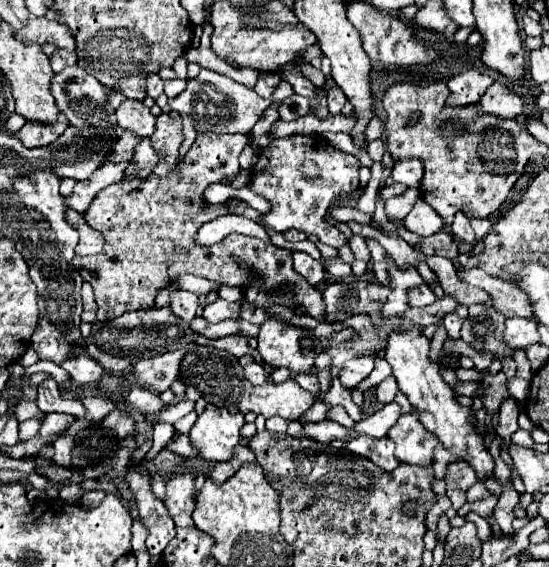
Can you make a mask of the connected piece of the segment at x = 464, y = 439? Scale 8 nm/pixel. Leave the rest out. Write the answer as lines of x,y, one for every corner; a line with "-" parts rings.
413,326
409,330
395,330
387,338
387,362
393,366
393,376
397,378
399,390
409,398
413,408
419,410
419,420
421,424
439,436
439,440
445,444
445,448
451,448
461,460
465,458
465,452
469,454
467,462
475,468
477,478
487,478
485,484
493,494
501,494
501,486
493,478
493,458
485,450
483,436
477,434
475,422
469,422
469,416
473,414
471,408
463,408
457,404
455,392
451,390
449,384
443,382
439,366
429,362
429,338
423,334
421,326

